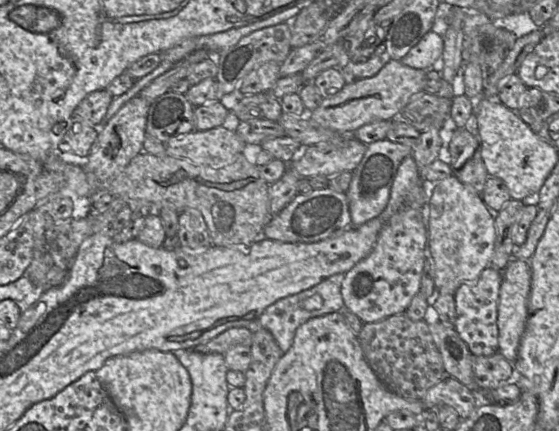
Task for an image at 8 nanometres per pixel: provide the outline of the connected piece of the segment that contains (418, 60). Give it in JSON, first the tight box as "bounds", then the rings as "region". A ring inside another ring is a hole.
{"bounds":[400,30,444,70],"region":[[[431,30],[400,61],[412,68],[428,70],[441,61],[443,49],[444,38]]]}

